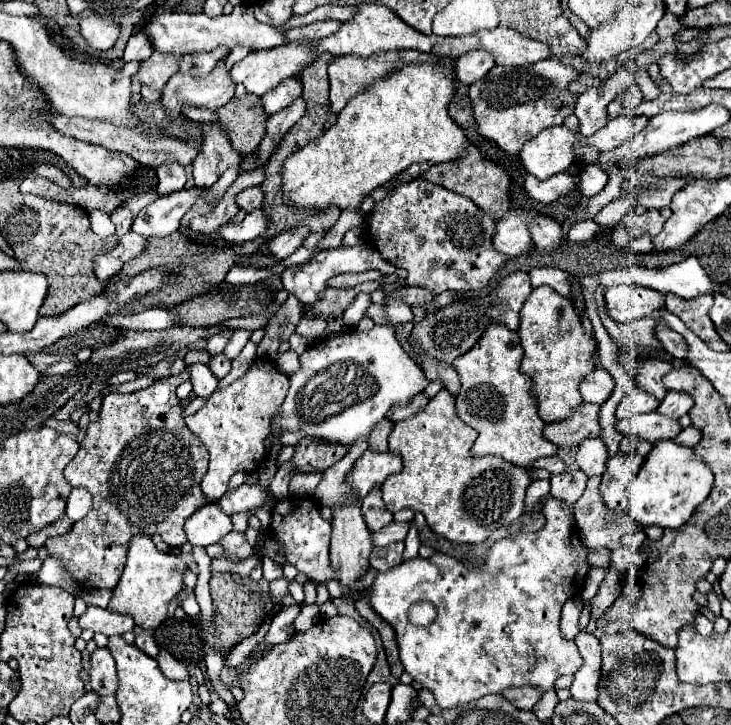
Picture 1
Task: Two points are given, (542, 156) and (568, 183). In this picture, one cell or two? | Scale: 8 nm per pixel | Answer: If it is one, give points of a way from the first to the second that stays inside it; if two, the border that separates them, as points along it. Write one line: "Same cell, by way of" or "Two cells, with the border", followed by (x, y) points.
Two cells, with the border (528, 175), (532, 175), (533, 177), (536, 177), (538, 180), (547, 180), (548, 178), (551, 178), (552, 176), (559, 174), (560, 172), (566, 171)

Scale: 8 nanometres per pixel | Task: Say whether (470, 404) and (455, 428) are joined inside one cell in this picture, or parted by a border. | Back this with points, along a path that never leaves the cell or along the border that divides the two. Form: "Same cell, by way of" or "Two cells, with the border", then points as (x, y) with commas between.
Two cells, with the border (455, 397), (458, 416), (468, 426), (477, 430), (478, 438), (476, 438), (472, 446), (471, 453), (474, 458), (480, 460)

